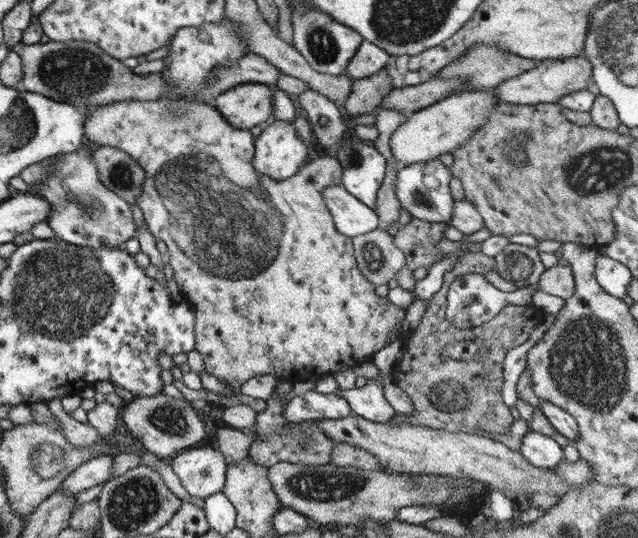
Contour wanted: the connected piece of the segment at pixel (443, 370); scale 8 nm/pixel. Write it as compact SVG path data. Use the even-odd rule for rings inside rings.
M467 251L458 258L458 263L452 266L451 272L445 274L443 283L440 289L433 294L429 300L429 307L423 315L418 327L411 336L407 336L409 344L405 349L403 359L392 368L391 376L394 382L399 385L399 388L407 394L414 402L413 408L416 411L412 415L405 415L407 424L415 424L415 426L428 426L429 428L437 428L446 430L447 432L465 432L475 435L475 430L490 431L491 434L507 434L509 428L513 424L514 419L511 415L511 408L503 403L501 397L501 386L503 384L503 363L505 355L509 350L526 342L529 334L537 324L542 323L546 319L546 313L541 309L531 305L513 305L509 304L503 307L497 316L494 316L489 322L482 325L471 327L470 329L459 329L453 326L446 318L446 298L450 284L453 283L459 276L465 274L481 274L485 275L488 272L497 271L496 260L490 256L484 255L481 251ZM469 339L474 341L483 341L486 344L488 352L486 356L478 356L478 358L464 357L463 359L442 358L442 350L445 345L457 341Z

